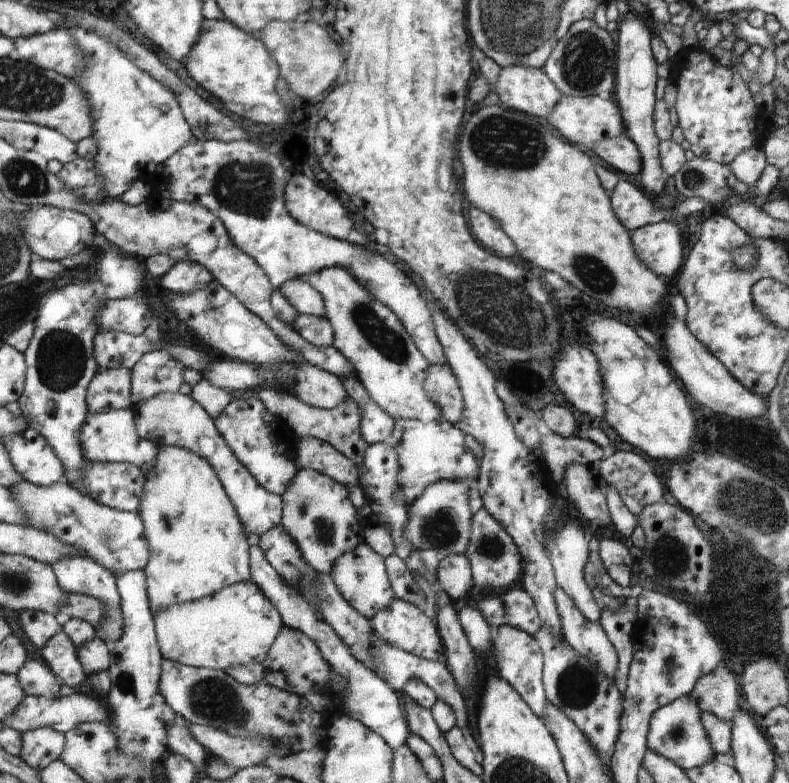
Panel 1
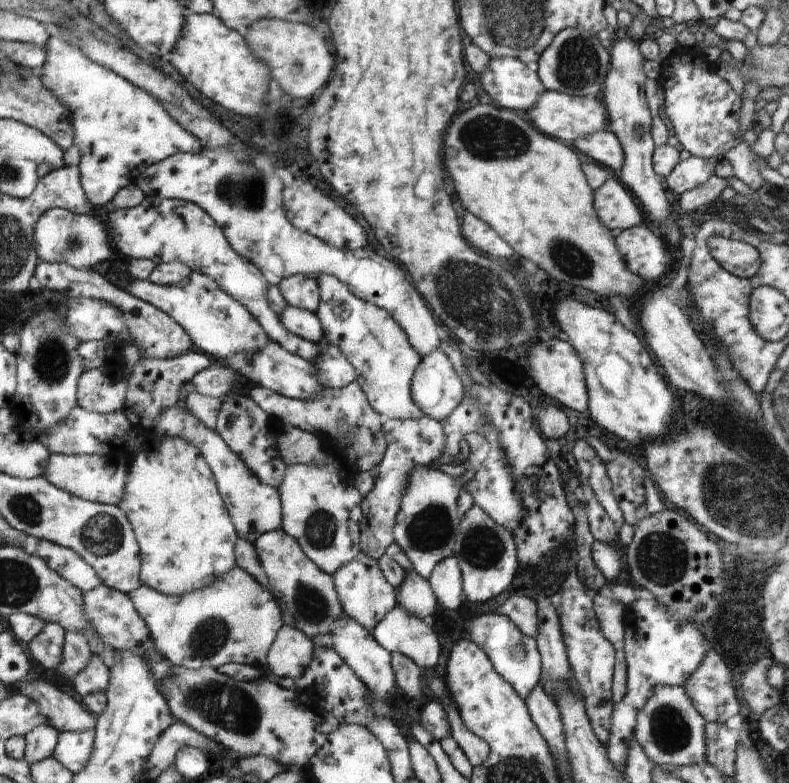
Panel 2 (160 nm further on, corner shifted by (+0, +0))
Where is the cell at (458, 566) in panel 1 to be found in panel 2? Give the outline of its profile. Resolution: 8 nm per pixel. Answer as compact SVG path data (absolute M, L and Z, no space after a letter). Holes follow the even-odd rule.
M454 555L436 564L427 581L431 583L435 597L444 608L456 610L463 605L463 574Z

